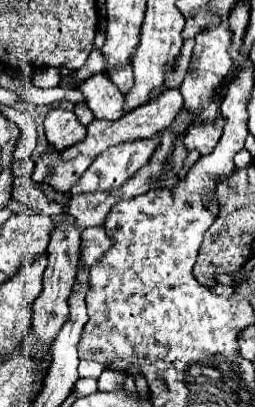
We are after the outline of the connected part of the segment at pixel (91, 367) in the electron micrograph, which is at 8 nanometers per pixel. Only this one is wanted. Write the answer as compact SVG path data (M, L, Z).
M81 362L79 364L79 376L81 378L87 378L87 376L93 376L93 378L99 378L99 374L105 370L105 366L97 364L97 362Z

